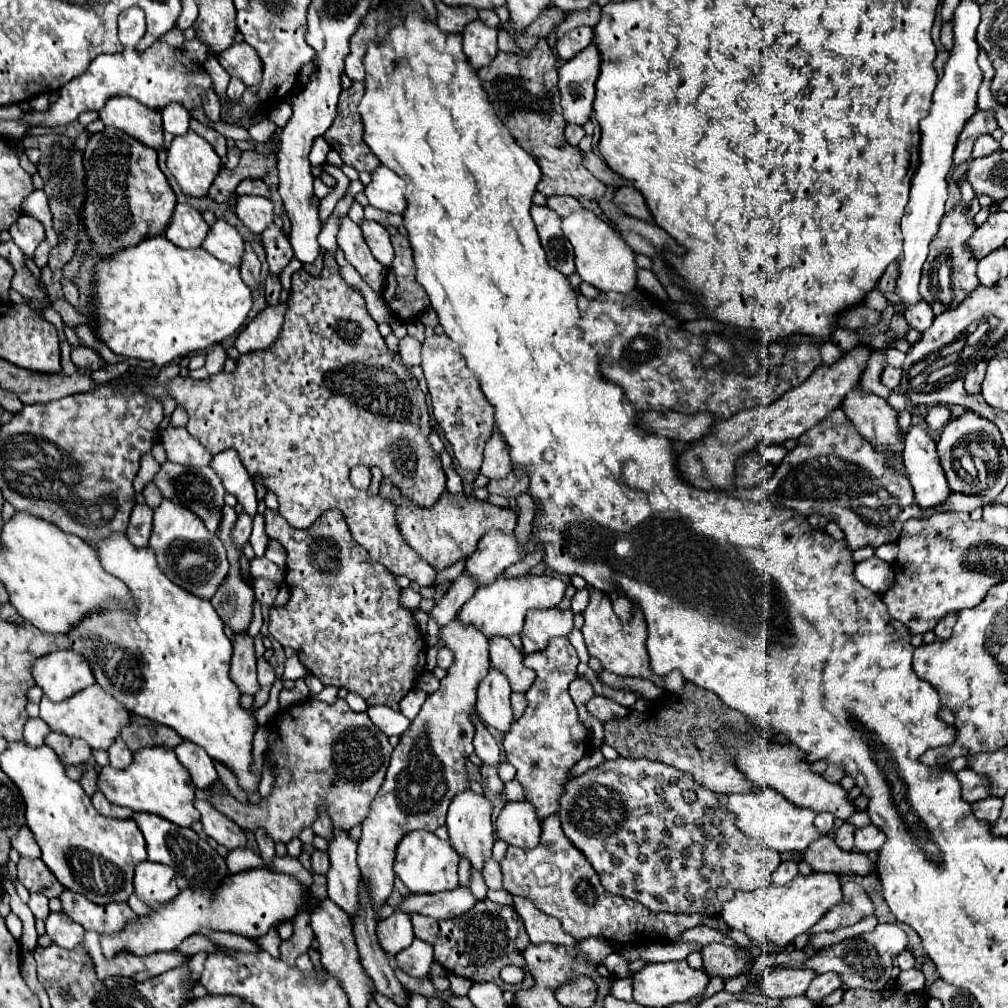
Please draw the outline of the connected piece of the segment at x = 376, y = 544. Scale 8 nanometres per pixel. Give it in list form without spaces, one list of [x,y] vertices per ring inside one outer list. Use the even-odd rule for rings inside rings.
[[[324,253],[324,269],[318,277],[308,275],[304,269],[292,275],[288,311],[274,345],[240,355],[234,373],[222,371],[202,381],[176,377],[166,387],[152,379],[146,385],[146,391],[158,399],[164,395],[174,397],[190,417],[186,429],[208,451],[236,449],[246,471],[252,477],[262,475],[264,487],[278,495],[278,513],[292,527],[306,529],[324,511],[338,509],[346,517],[354,541],[358,541],[370,557],[382,563],[390,573],[404,575],[420,587],[430,587],[434,583],[434,567],[422,563],[418,553],[406,547],[394,519],[394,507],[380,495],[370,497],[368,491],[354,489],[348,479],[352,467],[376,465],[396,487],[400,487],[406,499],[418,503],[420,507],[432,507],[446,489],[446,475],[440,457],[436,457],[428,441],[430,417],[424,393],[420,391],[416,377],[410,373],[410,367],[402,363],[398,353],[392,353],[386,347],[382,335],[378,333],[376,321],[366,309],[364,295],[342,279],[334,253]]]

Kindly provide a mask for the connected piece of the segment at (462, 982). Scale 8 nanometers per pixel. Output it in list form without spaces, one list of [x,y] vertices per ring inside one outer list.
[[[446,973],[446,977],[450,981],[450,991],[452,993],[456,993],[456,995],[466,995],[468,993],[472,981],[468,981],[468,979],[460,977],[460,975],[454,975],[454,973]]]

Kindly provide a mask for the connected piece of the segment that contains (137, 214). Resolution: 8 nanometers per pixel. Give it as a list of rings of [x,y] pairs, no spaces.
[[[106,127],[104,131],[90,135],[88,145],[84,149],[84,167],[88,173],[84,223],[86,235],[94,243],[94,251],[84,261],[76,285],[80,291],[82,313],[88,315],[92,295],[92,267],[100,259],[110,257],[110,253],[136,245],[148,235],[158,235],[158,231],[164,229],[164,225],[172,217],[172,211],[176,207],[176,195],[168,185],[166,175],[156,163],[156,151],[114,127]]]

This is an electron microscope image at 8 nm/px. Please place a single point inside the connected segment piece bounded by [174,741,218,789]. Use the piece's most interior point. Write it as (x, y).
(195, 759)

